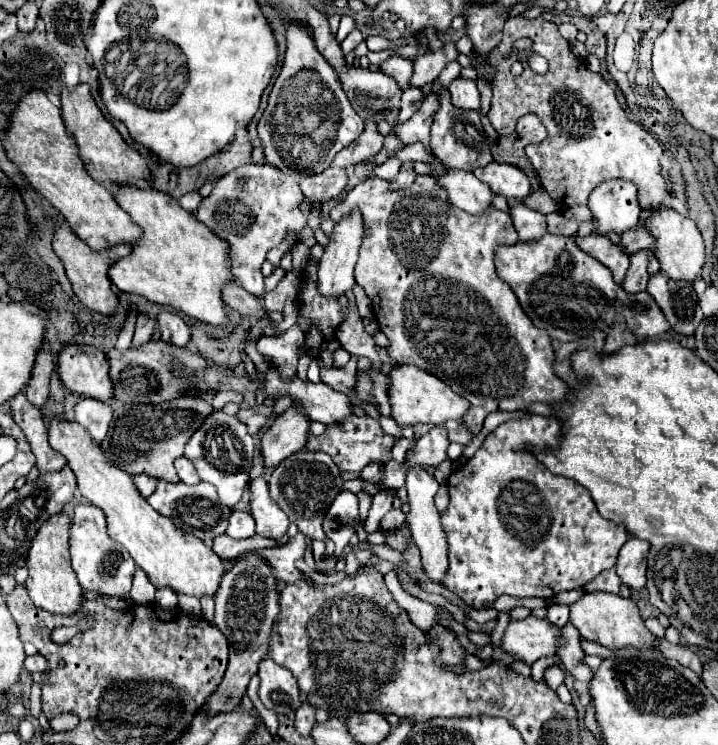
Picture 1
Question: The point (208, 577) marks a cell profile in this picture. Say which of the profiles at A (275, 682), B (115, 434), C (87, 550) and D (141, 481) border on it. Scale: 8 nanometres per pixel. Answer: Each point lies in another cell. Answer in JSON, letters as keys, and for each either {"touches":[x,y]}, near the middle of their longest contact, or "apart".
{"A":"apart","B":{"touches":[114,464]},"C":{"touches":[106,520]},"D":{"touches":[137,488]}}

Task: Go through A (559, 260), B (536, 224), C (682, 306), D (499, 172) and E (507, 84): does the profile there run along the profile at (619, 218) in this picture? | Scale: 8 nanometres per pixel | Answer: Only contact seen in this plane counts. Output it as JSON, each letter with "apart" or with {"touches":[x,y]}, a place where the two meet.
{"A":"apart","B":"apart","C":"apart","D":"apart","E":{"touches":[622,180]}}

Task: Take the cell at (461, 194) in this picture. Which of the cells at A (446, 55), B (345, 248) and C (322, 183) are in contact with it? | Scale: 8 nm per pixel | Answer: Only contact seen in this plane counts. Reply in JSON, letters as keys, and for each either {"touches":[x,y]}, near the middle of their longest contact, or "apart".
{"A":"apart","B":"apart","C":"apart"}

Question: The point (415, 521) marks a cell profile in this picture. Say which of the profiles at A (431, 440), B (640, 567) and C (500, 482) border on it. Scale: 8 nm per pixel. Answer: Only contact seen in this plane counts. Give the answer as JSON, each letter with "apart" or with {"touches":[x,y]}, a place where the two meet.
{"A":{"touches":[417,464]},"B":"apart","C":{"touches":[447,546]}}

